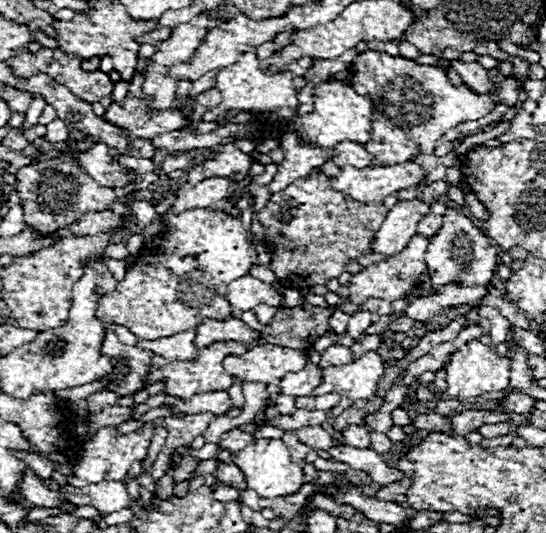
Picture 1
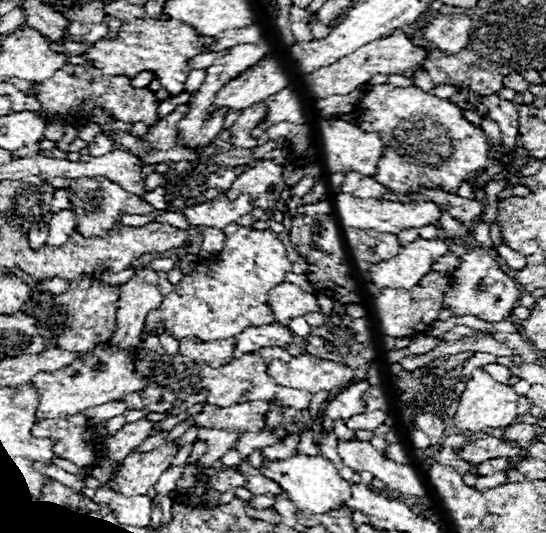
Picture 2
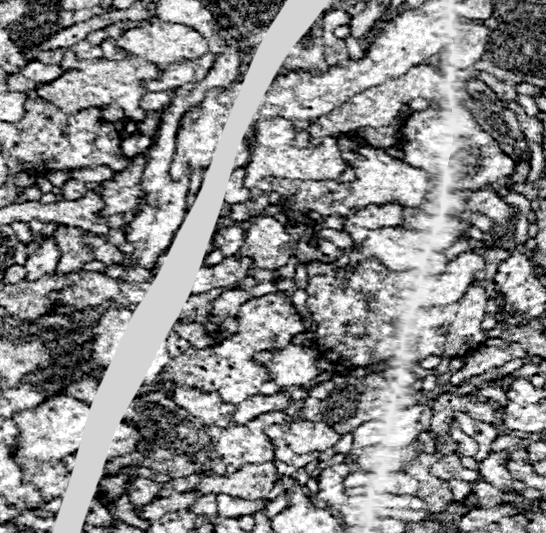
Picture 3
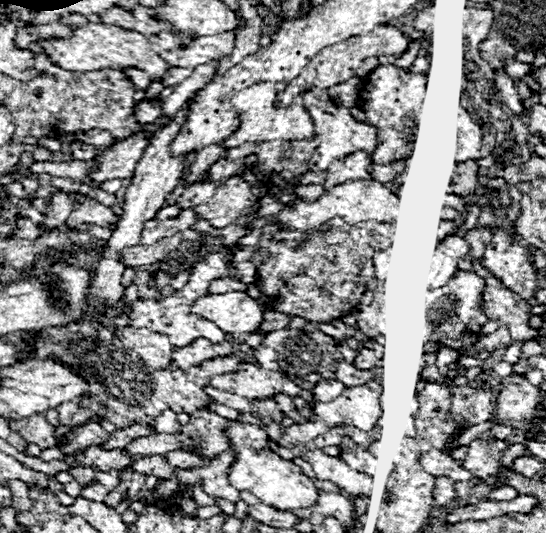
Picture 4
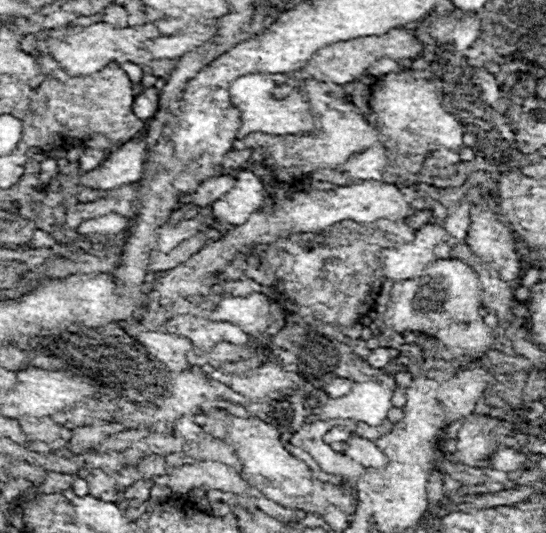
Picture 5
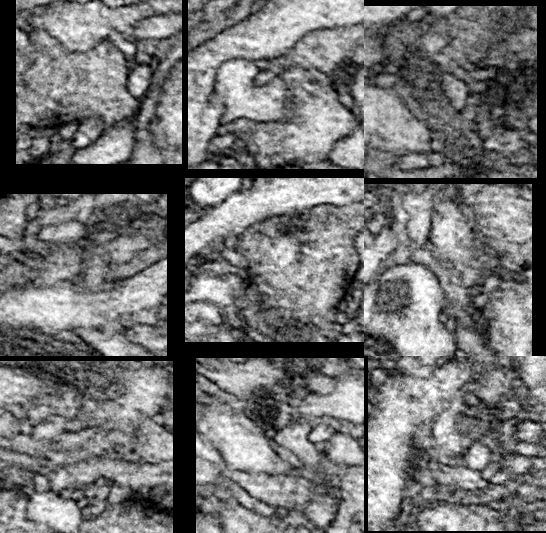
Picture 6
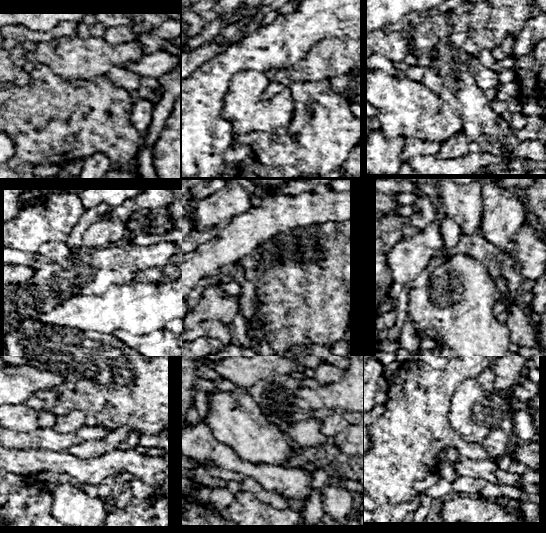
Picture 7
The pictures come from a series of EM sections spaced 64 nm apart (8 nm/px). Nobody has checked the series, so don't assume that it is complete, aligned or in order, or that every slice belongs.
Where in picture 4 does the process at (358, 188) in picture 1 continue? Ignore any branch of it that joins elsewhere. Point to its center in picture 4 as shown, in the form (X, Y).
(354, 202)

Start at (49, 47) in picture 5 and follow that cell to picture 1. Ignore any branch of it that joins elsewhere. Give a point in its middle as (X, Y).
(108, 30)

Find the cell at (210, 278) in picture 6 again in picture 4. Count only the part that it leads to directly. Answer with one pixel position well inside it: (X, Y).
(237, 313)

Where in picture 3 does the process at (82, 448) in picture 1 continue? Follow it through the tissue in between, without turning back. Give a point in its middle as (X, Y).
(168, 531)

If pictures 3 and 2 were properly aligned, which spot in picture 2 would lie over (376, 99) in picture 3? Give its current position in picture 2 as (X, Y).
(334, 70)

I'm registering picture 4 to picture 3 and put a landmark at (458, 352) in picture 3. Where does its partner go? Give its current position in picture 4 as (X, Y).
(449, 338)

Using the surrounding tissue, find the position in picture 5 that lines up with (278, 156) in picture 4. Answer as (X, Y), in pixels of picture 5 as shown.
(285, 150)

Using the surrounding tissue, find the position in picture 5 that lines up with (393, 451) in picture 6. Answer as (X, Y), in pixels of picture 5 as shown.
(419, 455)

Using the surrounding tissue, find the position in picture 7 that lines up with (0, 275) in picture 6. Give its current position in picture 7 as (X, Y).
(44, 281)

